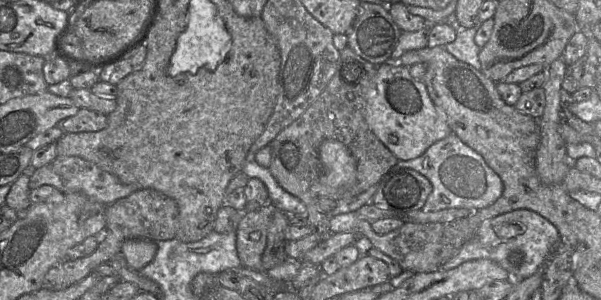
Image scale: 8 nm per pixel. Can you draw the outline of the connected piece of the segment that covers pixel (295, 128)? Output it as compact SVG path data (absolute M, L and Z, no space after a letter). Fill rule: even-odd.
M349 47L339 51L340 58L336 72L329 81L324 91L307 108L307 110L293 123L284 128L270 143L271 164L270 171L281 187L291 195L301 200L307 207L307 217L313 232L321 236L321 240L326 240L331 233L329 227L330 218L318 207L318 201L323 198L335 201L351 198L359 195L369 187L380 182L382 177L390 169L398 164L395 155L375 136L365 121L365 107L367 101L367 89L377 72L377 65L374 65L358 56ZM325 140L337 140L343 143L351 151L357 162L356 180L353 184L342 187L330 187L324 183L322 166L319 159L319 148Z

